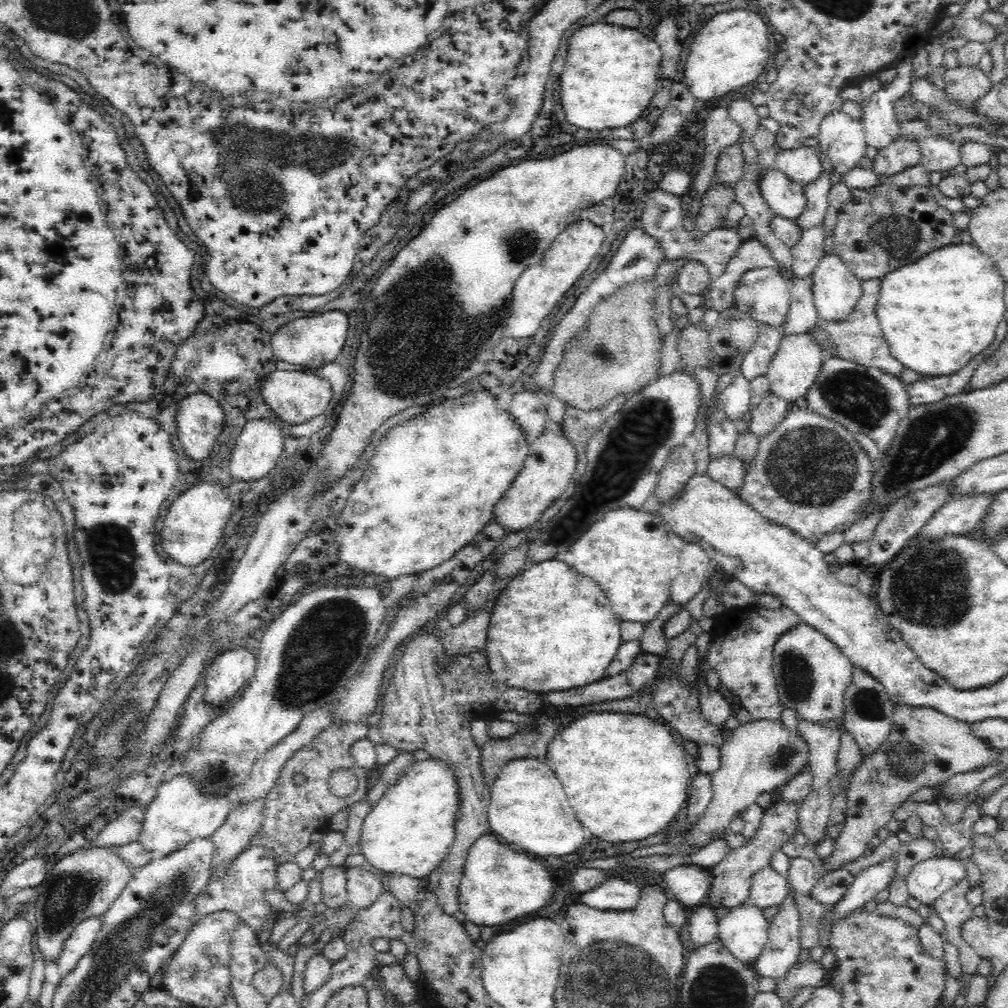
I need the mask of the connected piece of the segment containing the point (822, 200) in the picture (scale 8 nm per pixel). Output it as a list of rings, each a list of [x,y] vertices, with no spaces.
[[[823,169],[816,180],[809,182],[804,187],[805,196],[807,197],[806,210],[796,220],[802,230],[822,223],[830,206],[830,188],[833,186],[834,182],[832,182],[830,174]]]

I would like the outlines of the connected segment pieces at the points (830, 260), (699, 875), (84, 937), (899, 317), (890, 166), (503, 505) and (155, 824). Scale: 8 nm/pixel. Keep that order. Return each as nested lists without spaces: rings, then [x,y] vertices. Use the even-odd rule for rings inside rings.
[[[827,252],[812,272],[814,305],[821,322],[844,322],[862,296],[862,281],[838,255]]]
[[[696,865],[670,868],[662,876],[664,891],[683,907],[700,905],[710,890],[708,871]]]
[[[90,916],[80,922],[77,928],[68,936],[61,954],[55,960],[60,976],[64,976],[76,966],[77,960],[88,953],[98,939],[103,926],[103,916]]]
[[[954,244],[924,255],[908,266],[898,268],[880,279],[880,300],[876,313],[892,356],[904,366],[928,377],[946,376],[964,368],[976,354],[992,344],[998,324],[1004,318],[1004,277],[992,257],[973,244]]]
[[[901,135],[900,138],[896,138],[896,142],[878,150],[871,171],[877,177],[888,176],[889,180],[906,168],[918,165],[921,162],[921,152],[918,144],[918,141]]]
[[[548,427],[536,440],[529,443],[530,452],[517,472],[510,488],[500,497],[493,510],[493,520],[502,524],[509,533],[524,531],[535,524],[543,512],[561,497],[572,481],[577,468],[577,449],[572,439],[560,430]]]
[[[173,775],[172,779],[160,785],[156,798],[144,807],[144,820],[135,841],[156,859],[170,856],[172,852],[184,848],[192,840],[213,835],[225,821],[229,804],[225,796],[203,796],[197,792],[195,784],[189,782],[185,776]]]

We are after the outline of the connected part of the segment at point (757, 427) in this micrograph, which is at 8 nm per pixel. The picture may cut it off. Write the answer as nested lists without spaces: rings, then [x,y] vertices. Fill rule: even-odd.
[[[768,392],[760,404],[751,411],[752,420],[748,430],[758,437],[770,432],[784,418],[789,402]]]

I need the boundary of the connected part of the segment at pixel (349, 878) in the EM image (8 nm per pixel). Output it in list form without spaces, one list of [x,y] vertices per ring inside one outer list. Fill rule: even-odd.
[[[344,866],[344,870],[347,901],[360,909],[368,908],[383,891],[380,877],[356,866]]]

